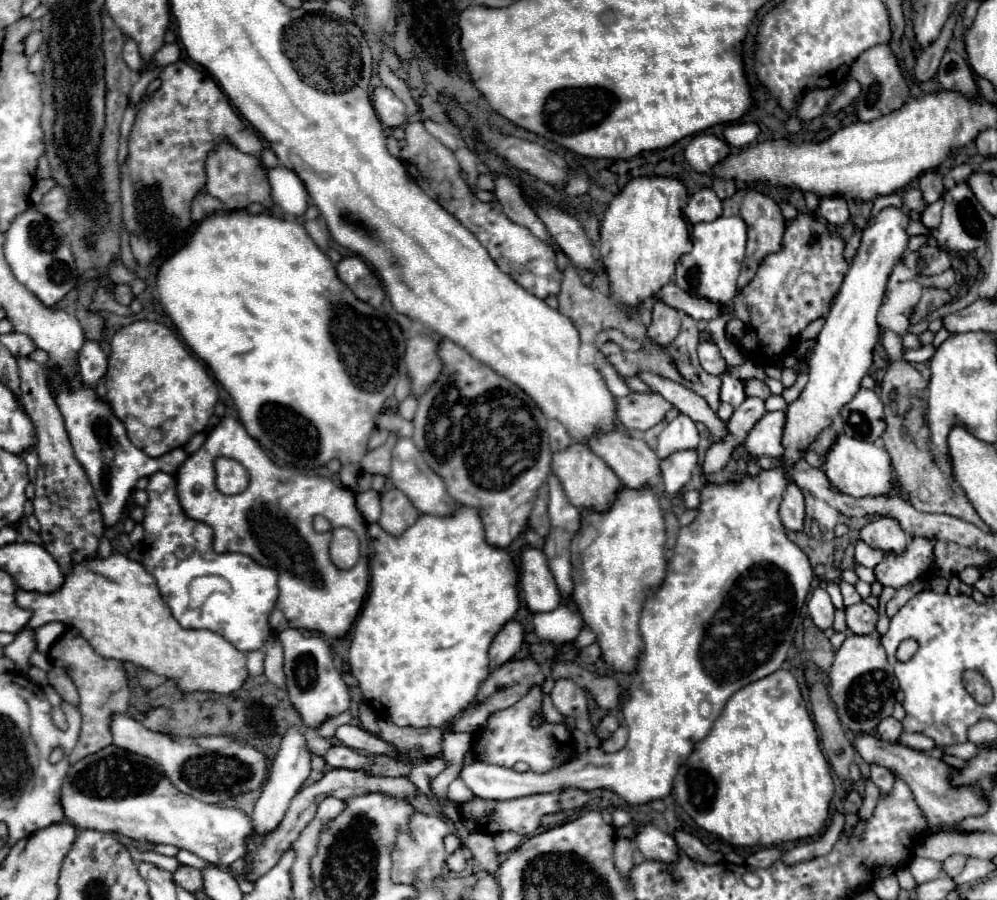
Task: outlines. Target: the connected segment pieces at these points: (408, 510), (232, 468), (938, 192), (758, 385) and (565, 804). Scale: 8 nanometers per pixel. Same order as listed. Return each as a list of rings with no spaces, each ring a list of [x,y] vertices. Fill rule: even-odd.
[[[388,490],[382,494],[382,516],[378,520],[380,528],[384,528],[392,536],[400,536],[406,528],[410,528],[420,512],[412,506],[412,502],[400,490]]]
[[[230,458],[216,460],[216,486],[224,494],[238,494],[244,492],[248,486],[248,472],[242,464]]]
[[[926,172],[926,174],[922,174],[922,176],[918,178],[918,188],[922,190],[926,204],[928,204],[928,202],[936,202],[936,200],[942,198],[942,194],[944,194],[942,176],[940,176],[938,172]]]
[[[748,378],[748,380],[744,382],[744,388],[746,388],[746,394],[748,394],[748,396],[758,396],[758,398],[762,398],[762,400],[766,400],[766,398],[770,396],[768,386],[766,386],[764,382],[756,380],[756,378]]]
[[[564,790],[560,794],[560,808],[562,810],[572,810],[572,808],[582,808],[590,800],[588,792],[582,790]]]

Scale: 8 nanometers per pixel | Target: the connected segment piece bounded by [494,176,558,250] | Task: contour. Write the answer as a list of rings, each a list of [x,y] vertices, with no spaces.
[[[498,176],[496,178],[496,188],[494,188],[494,196],[500,200],[504,214],[516,222],[526,226],[536,238],[548,242],[554,250],[558,250],[558,246],[554,244],[554,240],[548,236],[544,224],[540,222],[540,218],[534,214],[534,210],[528,206],[528,202],[524,200],[522,192],[516,188],[516,182],[512,182],[510,178]]]

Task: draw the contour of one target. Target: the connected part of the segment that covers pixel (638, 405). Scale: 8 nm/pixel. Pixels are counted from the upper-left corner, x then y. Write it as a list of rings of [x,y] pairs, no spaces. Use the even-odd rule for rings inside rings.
[[[632,392],[618,398],[618,424],[628,432],[644,432],[664,420],[672,408],[658,392]]]

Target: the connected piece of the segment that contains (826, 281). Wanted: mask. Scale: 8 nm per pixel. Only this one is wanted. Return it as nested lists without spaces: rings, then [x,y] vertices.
[[[798,214],[794,222],[786,224],[782,250],[766,256],[754,280],[740,292],[752,316],[752,324],[740,342],[742,350],[746,354],[760,350],[760,354],[778,358],[784,346],[798,338],[810,322],[828,314],[830,300],[838,292],[848,268],[850,262],[844,260],[844,240],[830,234],[820,218]]]

